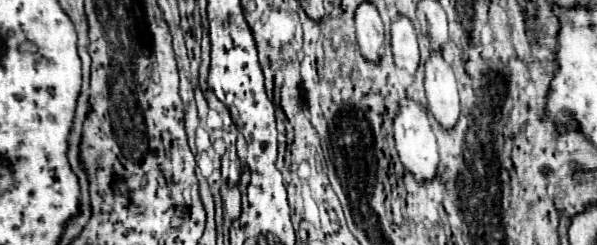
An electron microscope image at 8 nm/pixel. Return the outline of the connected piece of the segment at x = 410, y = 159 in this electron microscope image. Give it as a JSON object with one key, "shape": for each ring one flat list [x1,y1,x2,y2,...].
{"shape":[[402,98,398,104,398,114,394,116,394,138,400,162,410,170,418,180,430,180,436,172,438,164,438,148,436,148,436,136,432,132,426,108,418,104,412,98]]}

